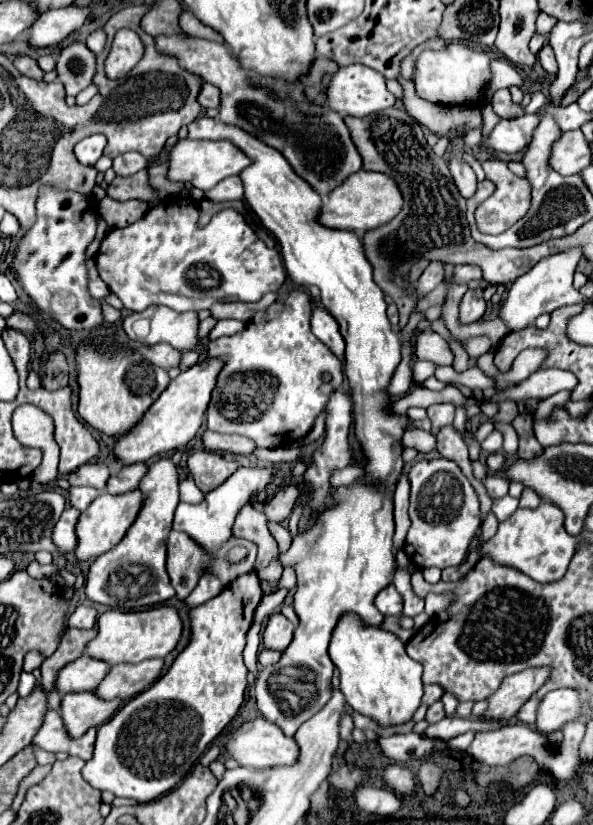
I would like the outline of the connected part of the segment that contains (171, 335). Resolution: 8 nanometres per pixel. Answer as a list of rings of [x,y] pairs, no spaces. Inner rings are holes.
[[[152,306],[144,312],[132,312],[122,322],[124,332],[132,340],[140,340],[142,344],[158,344],[166,342],[176,350],[192,350],[198,340],[198,316],[196,312],[176,312],[166,306]],[[138,318],[150,320],[150,334],[146,338],[136,338],[132,332],[132,322]]]

